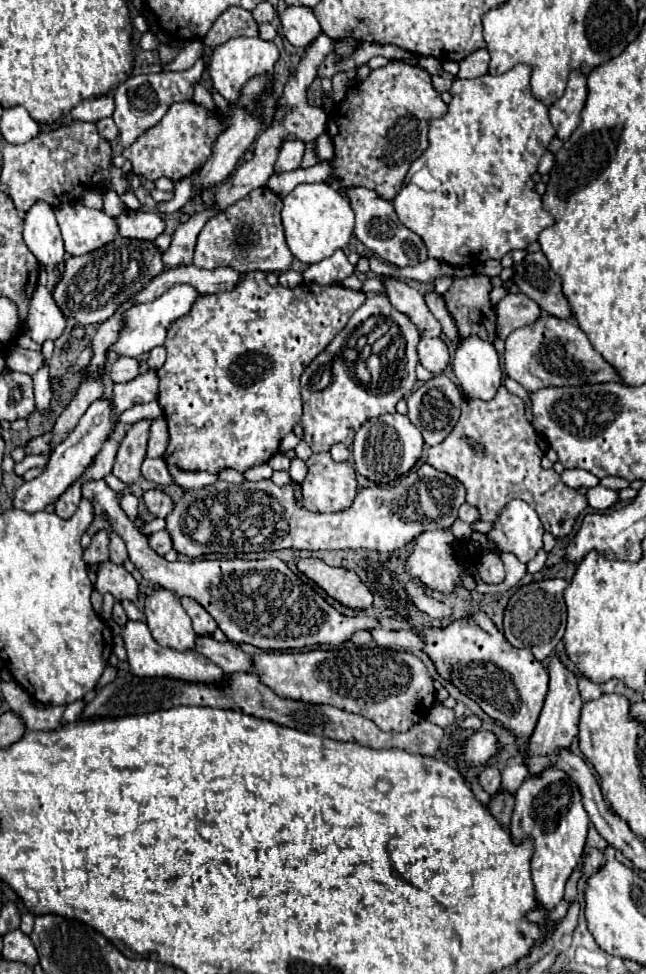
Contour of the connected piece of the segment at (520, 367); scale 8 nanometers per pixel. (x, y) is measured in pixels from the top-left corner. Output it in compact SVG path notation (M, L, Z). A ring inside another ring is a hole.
M540 314L534 324L516 328L506 338L504 372L522 384L528 392L546 386L580 386L600 382L620 382L616 370L592 348L588 336L574 320L562 320L550 314Z

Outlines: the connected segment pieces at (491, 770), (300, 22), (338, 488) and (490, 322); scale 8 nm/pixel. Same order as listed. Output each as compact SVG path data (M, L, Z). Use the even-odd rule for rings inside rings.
M490 762L482 768L482 772L478 774L478 782L490 794L494 794L500 788L500 770L496 768L494 762Z
M288 6L280 14L280 24L288 42L300 48L306 48L322 30L312 8L306 6Z
M320 452L312 454L306 464L308 476L302 482L302 494L308 510L340 512L352 504L358 484L350 462L334 462L330 452Z
M476 274L454 280L452 288L444 294L446 308L458 324L458 340L454 340L454 346L470 334L478 334L490 342L496 338L496 314L490 306L490 290L490 280Z

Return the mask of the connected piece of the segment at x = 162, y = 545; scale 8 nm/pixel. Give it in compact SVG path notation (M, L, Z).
M160 530L160 532L156 532L156 534L150 534L150 546L158 552L158 554L166 554L166 552L170 552L170 548L172 548L172 540L170 540L170 536L168 536L168 532L166 530Z

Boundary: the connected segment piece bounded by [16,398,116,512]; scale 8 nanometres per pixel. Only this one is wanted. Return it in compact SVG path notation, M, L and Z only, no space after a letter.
M98 398L90 404L90 408L86 410L86 414L78 420L76 428L72 432L68 432L68 436L54 448L44 472L30 480L24 482L18 490L16 490L16 508L26 510L26 512L40 512L44 510L48 504L56 502L60 498L60 494L64 494L64 490L74 484L80 474L92 464L92 460L96 458L96 454L100 452L102 444L108 440L108 436L114 432L116 420L114 420L114 408L110 400Z

